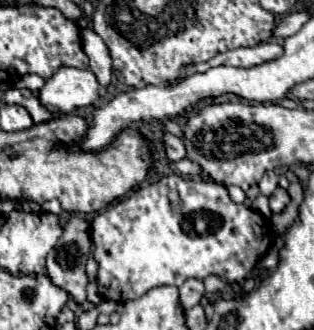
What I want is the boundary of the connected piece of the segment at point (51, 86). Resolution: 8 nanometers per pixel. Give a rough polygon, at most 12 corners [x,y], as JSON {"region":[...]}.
{"region":[[63,67],[39,99],[69,115],[95,105],[101,85],[89,69]]}

